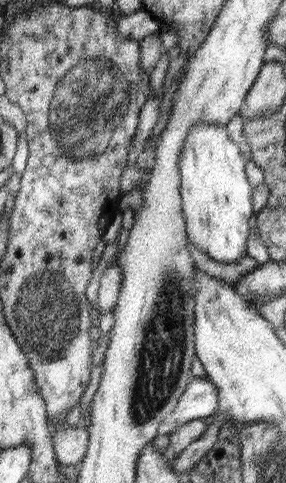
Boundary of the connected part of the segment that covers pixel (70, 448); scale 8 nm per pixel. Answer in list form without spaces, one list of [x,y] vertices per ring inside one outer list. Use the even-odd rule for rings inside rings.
[[[83,426],[59,427],[53,434],[53,441],[56,444],[57,460],[62,466],[79,467],[86,459],[90,445],[90,430]]]

